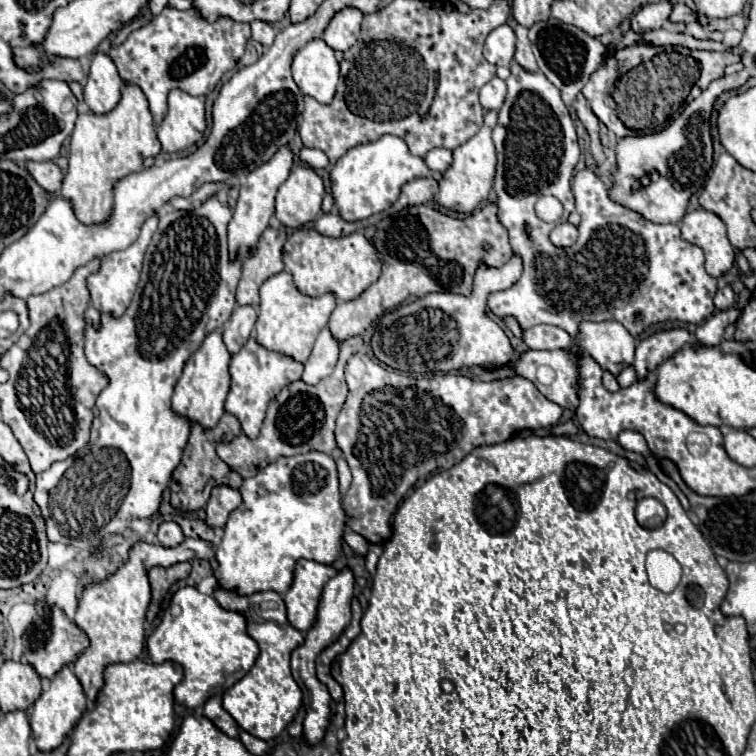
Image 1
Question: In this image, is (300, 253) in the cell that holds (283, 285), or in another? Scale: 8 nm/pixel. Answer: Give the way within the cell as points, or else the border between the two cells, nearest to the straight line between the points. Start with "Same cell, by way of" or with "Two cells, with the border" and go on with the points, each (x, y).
Two cells, with the border (285, 270), (292, 275), (294, 285), (296, 285), (296, 289), (300, 293), (306, 294), (308, 297), (321, 297), (326, 293), (331, 293), (338, 301)

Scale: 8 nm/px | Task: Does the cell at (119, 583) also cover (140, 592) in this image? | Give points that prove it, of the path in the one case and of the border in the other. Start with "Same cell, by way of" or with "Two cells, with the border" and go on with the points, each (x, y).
Same cell, by way of (129, 590)

